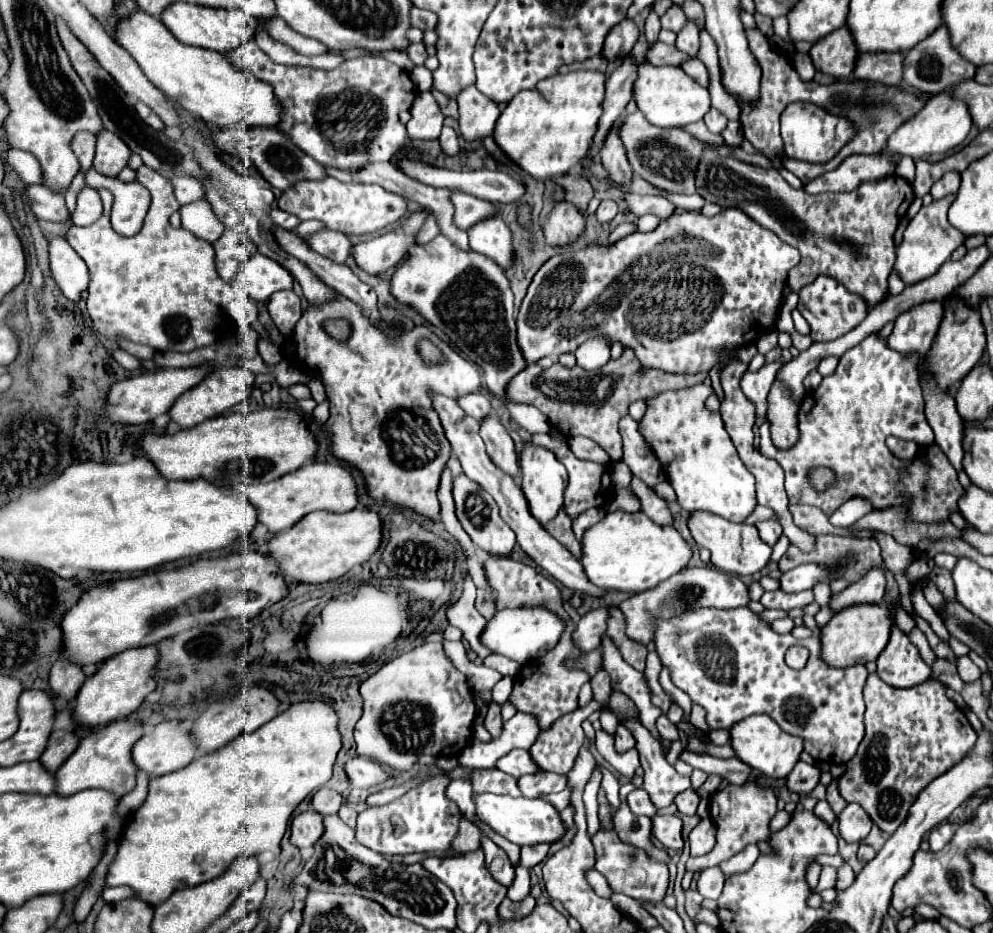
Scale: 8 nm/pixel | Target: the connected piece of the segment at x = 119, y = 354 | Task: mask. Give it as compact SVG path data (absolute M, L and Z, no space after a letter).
M115 349L115 351L113 351L113 357L115 357L115 361L117 361L121 367L125 367L125 369L129 369L129 371L141 369L141 361L139 361L137 357L129 355L129 353L123 351L123 349Z

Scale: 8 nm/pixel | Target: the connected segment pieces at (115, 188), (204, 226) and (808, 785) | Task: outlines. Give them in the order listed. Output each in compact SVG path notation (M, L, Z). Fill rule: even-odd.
M89 169L85 181L93 189L109 189L115 197L113 216L110 217L113 229L121 235L135 235L143 227L143 222L151 203L149 191L133 181L123 183L117 177L99 175L95 169Z
M199 199L193 203L181 205L179 213L181 213L183 227L187 231L195 233L197 237L207 239L209 243L219 239L219 235L225 231L223 223L217 219L217 215L215 215L215 211L207 199Z
M797 761L793 771L785 777L785 787L795 793L809 793L819 783L819 769L815 765L807 765L803 761Z

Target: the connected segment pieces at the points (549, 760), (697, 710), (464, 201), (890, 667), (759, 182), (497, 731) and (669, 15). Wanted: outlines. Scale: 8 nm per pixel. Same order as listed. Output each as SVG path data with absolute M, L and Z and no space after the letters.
M591 701L587 703L585 707L579 707L577 711L573 713L567 713L563 715L561 719L557 719L547 731L541 731L537 741L531 745L531 757L535 759L535 763L539 765L539 768L545 772L553 773L567 773L571 767L573 767L573 761L577 757L577 751L581 749L585 737L583 737L583 729L581 729L581 723L593 713L593 711L599 711L599 703Z
M693 705L693 709L691 709L691 717L689 717L689 721L695 725L695 727L699 727L699 729L703 729L705 733L709 731L709 727L707 727L707 723L705 723L705 709L701 707L701 705Z
M455 193L451 197L451 201L455 203L455 225L465 231L471 229L473 225L477 225L479 221L497 217L501 213L493 203L477 199L467 193Z
M893 625L889 643L877 657L877 673L891 687L913 687L931 677L931 667L919 657L909 637Z
M709 151L703 155L697 171L697 193L711 203L717 203L721 207L735 207L743 209L753 221L757 221L761 227L773 231L781 241L793 245L801 253L801 263L791 269L791 275L787 279L791 291L801 291L801 287L809 285L819 275L829 275L833 279L839 279L839 283L865 299L869 307L881 303L889 297L887 277L891 273L893 261L895 261L895 241L893 233L913 203L915 195L911 185L899 177L899 175L887 175L883 179L873 179L861 183L857 189L847 193L821 193L821 195L809 195L805 191L793 189L777 169L765 169L757 167L745 161L739 161L735 157L719 157L715 151Z
M489 703L489 711L487 711L487 717L483 721L485 729L491 733L491 737L499 737L501 735L501 729L503 729L503 721L501 721L501 709L495 705L495 703Z
M673 3L663 15L661 15L661 27L663 29L671 29L671 31L679 31L685 25L685 13L681 9L681 5Z

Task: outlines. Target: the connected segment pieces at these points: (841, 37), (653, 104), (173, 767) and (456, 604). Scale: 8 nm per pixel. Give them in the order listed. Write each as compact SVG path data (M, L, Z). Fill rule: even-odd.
M841 27L839 31L833 31L813 43L809 57L817 71L833 75L837 79L849 77L855 67L857 51L855 43L851 43L851 35L847 35L847 27Z
M639 65L639 79L633 87L633 97L637 101L637 107L643 111L649 123L655 123L657 127L669 129L669 127L685 127L687 123L695 123L703 119L703 115L711 109L709 91L701 87L693 77L689 77L681 67L671 65Z
M179 721L159 723L155 731L143 735L131 751L135 767L153 777L183 769L195 759L195 755L195 743L191 743L187 731L179 729Z
M467 575L465 581L463 581L463 595L453 601L449 607L447 607L447 619L453 627L461 629L465 639L471 643L473 651L483 659L487 657L489 653L485 651L485 647L479 645L479 635L485 627L485 617L475 609L475 585L471 581L471 577Z

